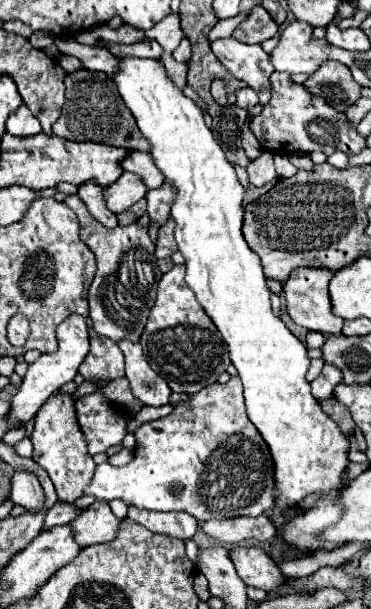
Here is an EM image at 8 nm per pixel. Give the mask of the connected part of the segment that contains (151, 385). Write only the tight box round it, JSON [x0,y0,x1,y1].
[119,339,171,407]

